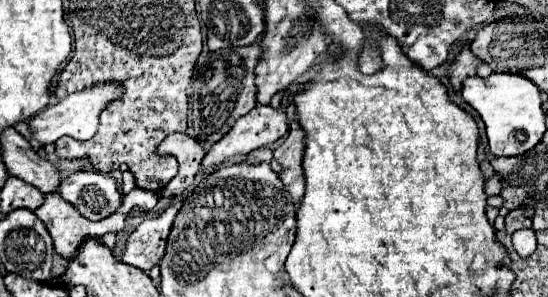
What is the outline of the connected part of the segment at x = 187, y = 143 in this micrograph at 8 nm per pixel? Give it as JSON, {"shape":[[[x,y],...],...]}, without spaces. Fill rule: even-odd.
{"shape":[[[174,132],[158,146],[158,152],[176,156],[176,160],[180,164],[178,174],[166,184],[166,188],[162,190],[162,196],[184,194],[184,190],[194,182],[196,174],[200,172],[200,160],[206,154],[204,144],[198,138],[184,136],[184,132]]]}

